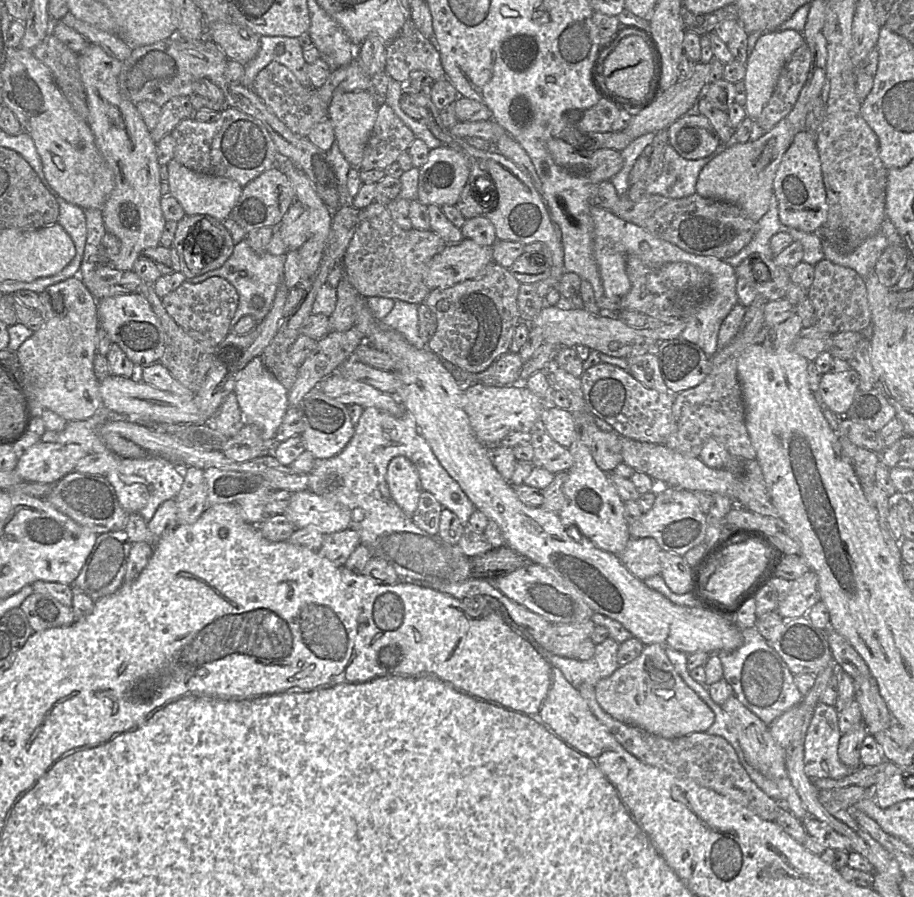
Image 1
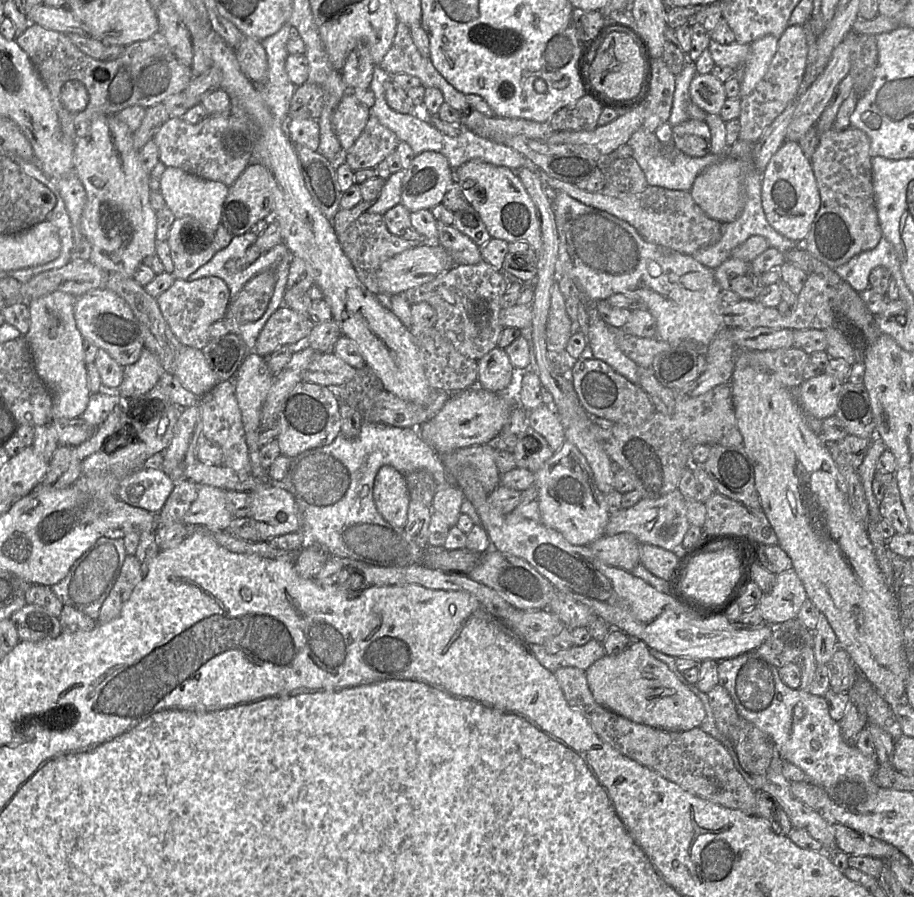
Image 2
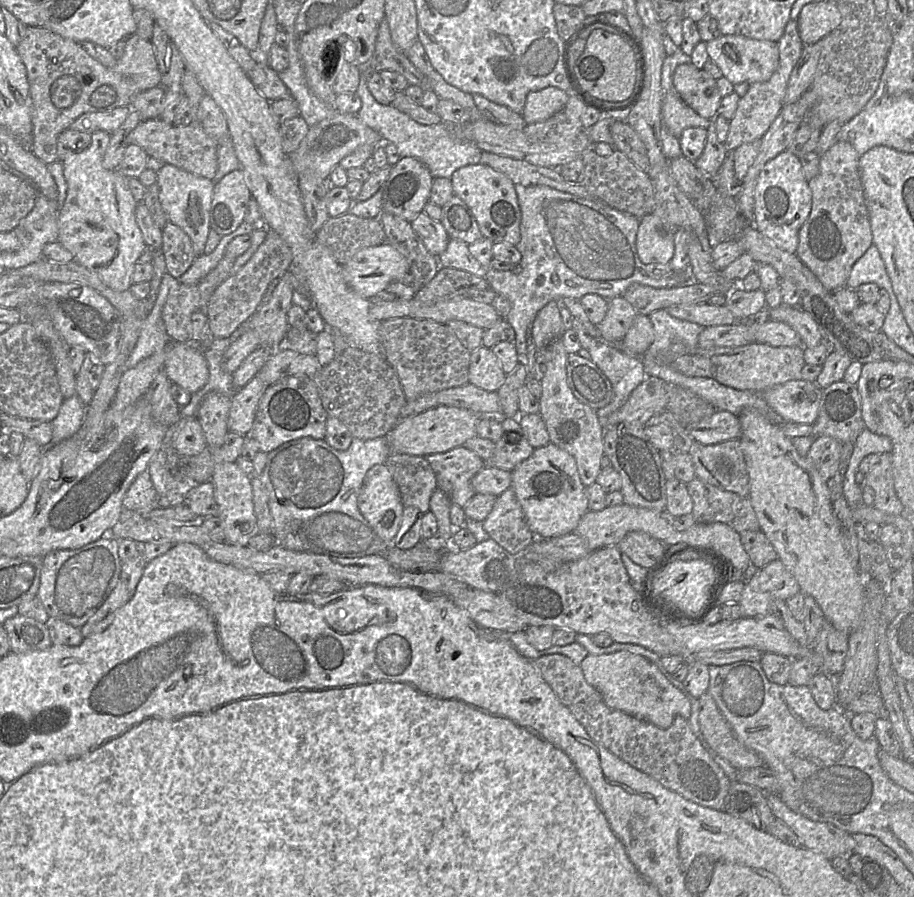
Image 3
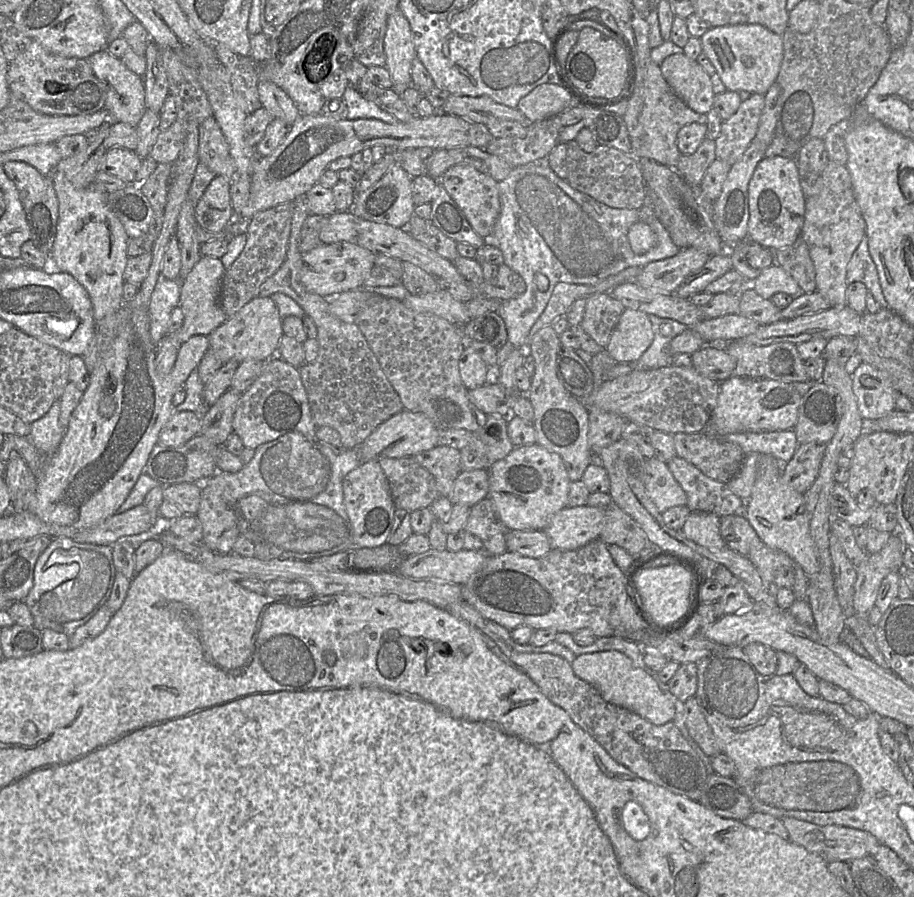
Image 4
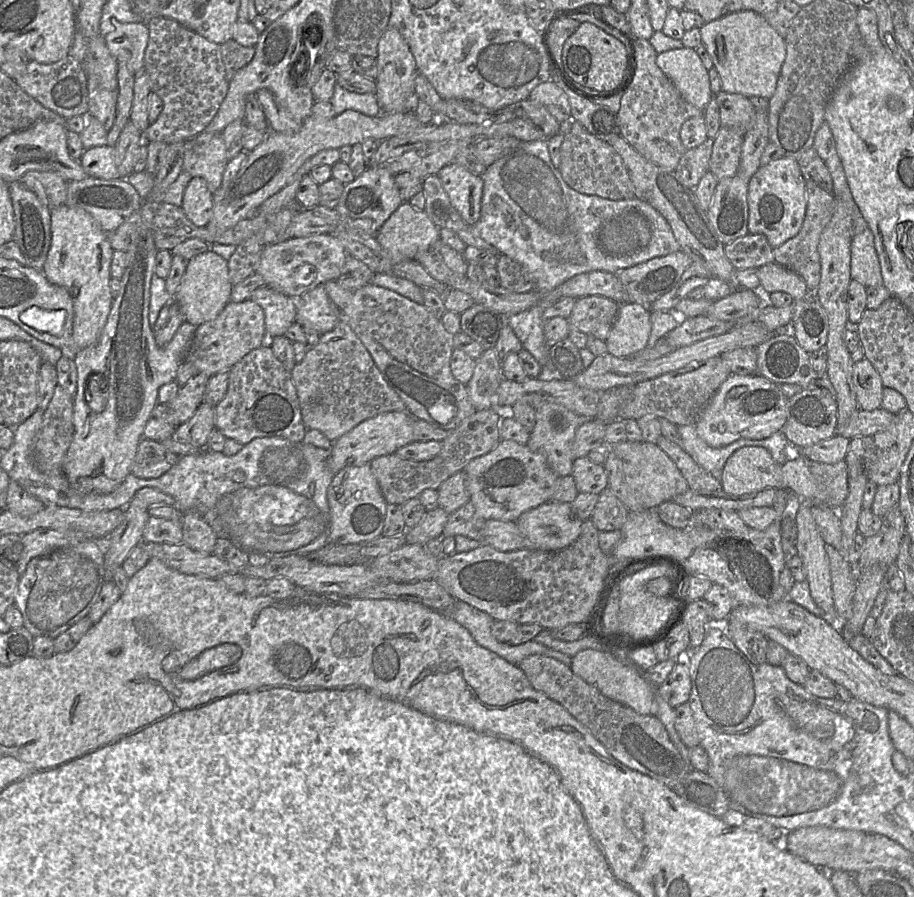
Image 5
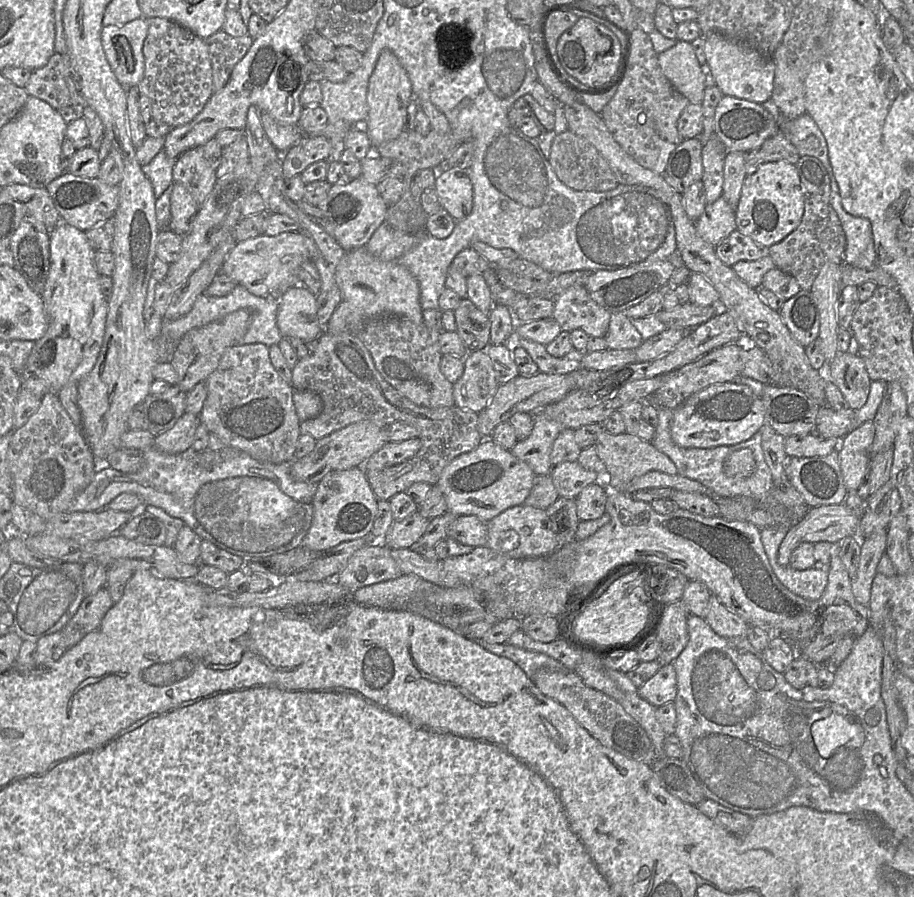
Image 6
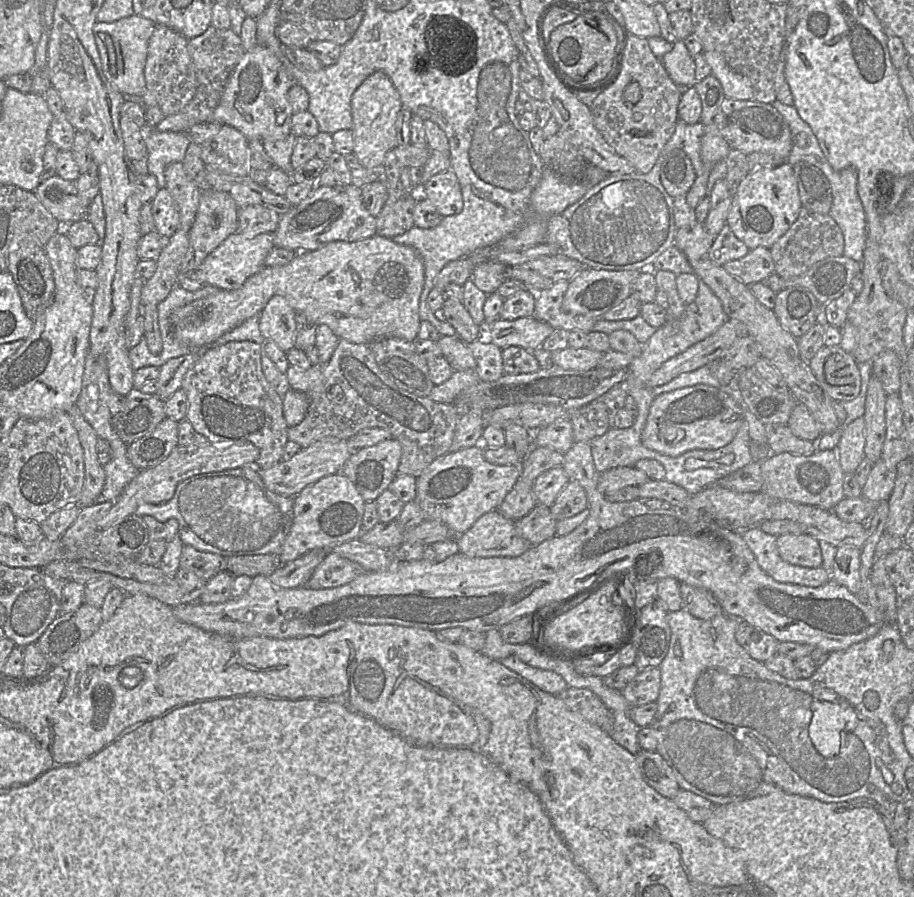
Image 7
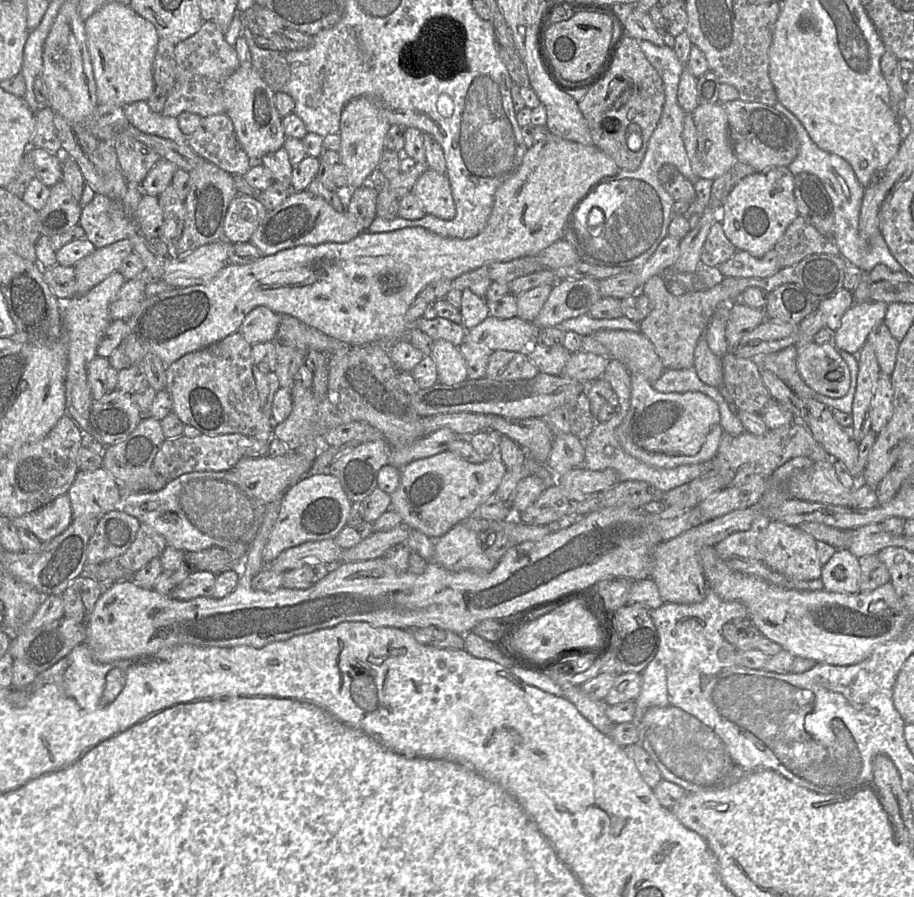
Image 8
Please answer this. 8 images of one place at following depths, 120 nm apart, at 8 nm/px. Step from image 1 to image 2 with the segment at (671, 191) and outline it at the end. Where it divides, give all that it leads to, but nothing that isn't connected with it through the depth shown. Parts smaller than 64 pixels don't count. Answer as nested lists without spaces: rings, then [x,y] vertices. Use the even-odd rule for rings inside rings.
[[[643,127],[634,132],[627,143],[632,149],[633,157],[643,170],[649,186],[658,186],[669,190],[690,191],[699,174],[706,168],[720,163],[728,157],[726,154],[717,155],[712,153],[708,153],[703,157],[689,157],[675,148],[669,148],[667,151],[662,150],[660,152],[659,146],[662,143],[654,133],[650,133]]]

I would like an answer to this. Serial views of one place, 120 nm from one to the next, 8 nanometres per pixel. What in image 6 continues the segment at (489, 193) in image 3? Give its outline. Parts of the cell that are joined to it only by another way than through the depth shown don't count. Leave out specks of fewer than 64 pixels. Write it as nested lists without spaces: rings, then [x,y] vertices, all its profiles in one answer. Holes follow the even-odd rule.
[[[453,168],[440,172],[435,180],[439,202],[454,220],[467,217],[473,208],[473,185],[467,172]]]

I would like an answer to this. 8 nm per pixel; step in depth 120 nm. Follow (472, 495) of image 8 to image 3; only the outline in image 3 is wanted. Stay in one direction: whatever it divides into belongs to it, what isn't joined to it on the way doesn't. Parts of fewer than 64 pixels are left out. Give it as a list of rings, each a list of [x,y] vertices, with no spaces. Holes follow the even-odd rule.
[[[552,443],[535,448],[529,458],[511,471],[511,480],[511,488],[521,505],[526,524],[538,538],[552,538],[574,532],[581,518],[589,511],[586,487],[580,480],[575,458]]]

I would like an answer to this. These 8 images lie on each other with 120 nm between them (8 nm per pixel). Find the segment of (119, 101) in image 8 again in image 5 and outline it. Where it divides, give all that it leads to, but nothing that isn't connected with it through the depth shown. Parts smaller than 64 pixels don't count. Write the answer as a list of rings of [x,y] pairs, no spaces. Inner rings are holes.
[[[111,19],[115,29],[105,37],[105,43],[112,56],[125,63],[128,70],[136,75],[144,69],[144,55],[149,39],[145,23],[119,23]]]

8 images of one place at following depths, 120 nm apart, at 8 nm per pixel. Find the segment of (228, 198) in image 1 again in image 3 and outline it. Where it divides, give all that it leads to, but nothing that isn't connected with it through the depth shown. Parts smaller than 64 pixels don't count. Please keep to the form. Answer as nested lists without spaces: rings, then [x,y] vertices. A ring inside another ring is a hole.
[[[165,164],[157,172],[157,184],[159,187],[160,202],[168,216],[168,221],[179,226],[190,237],[197,257],[203,254],[211,230],[210,207],[214,181],[174,165]]]

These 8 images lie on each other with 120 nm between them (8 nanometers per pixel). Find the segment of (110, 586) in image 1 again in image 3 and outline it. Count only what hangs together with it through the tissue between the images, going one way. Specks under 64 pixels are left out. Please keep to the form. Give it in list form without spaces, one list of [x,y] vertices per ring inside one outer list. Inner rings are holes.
[[[107,534],[77,549],[54,550],[42,557],[37,597],[50,617],[81,628],[101,607],[120,579],[119,540]]]

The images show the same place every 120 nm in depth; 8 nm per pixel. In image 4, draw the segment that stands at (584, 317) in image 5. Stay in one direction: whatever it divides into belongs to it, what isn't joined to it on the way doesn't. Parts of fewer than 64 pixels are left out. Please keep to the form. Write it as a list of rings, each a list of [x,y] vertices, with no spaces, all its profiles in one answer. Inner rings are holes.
[[[610,293],[592,295],[586,299],[580,326],[601,347],[606,349],[625,309],[623,304]]]

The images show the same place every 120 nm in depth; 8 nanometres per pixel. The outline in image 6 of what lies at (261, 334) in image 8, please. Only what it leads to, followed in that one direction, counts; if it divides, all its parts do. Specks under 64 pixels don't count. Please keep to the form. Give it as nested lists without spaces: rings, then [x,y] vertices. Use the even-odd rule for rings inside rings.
[[[305,286],[287,289],[278,299],[277,326],[284,338],[297,337],[307,343],[318,338],[324,328],[318,322],[315,295]]]

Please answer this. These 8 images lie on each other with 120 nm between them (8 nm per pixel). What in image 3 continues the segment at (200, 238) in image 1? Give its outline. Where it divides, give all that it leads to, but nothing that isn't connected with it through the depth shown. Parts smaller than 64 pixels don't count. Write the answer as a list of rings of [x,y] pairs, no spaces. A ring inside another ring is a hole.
[[[168,221],[161,231],[160,251],[165,258],[167,273],[178,280],[189,269],[197,255],[190,237],[179,226]]]

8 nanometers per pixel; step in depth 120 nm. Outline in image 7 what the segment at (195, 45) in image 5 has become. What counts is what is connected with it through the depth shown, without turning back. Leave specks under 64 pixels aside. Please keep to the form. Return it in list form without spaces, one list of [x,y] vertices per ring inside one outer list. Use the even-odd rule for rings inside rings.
[[[156,24],[148,42],[144,69],[146,90],[142,98],[146,107],[157,106],[166,116],[180,112],[192,100],[198,88],[195,67],[187,49],[188,40],[179,32]]]

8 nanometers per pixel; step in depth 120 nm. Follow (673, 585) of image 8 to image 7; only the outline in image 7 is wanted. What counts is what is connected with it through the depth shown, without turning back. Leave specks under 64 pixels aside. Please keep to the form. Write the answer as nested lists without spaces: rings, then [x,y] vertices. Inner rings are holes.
[[[681,583],[680,591],[683,609],[694,617],[708,620],[725,613],[713,594],[705,589]]]

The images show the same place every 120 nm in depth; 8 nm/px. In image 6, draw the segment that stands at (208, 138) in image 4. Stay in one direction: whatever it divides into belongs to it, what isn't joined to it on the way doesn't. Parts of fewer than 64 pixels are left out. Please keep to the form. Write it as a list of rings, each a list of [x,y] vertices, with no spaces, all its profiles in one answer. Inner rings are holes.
[[[201,146],[187,150],[173,166],[173,182],[183,184],[201,205],[214,188],[218,178],[215,169],[205,159]]]

